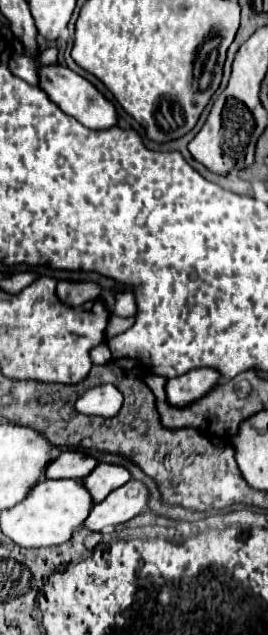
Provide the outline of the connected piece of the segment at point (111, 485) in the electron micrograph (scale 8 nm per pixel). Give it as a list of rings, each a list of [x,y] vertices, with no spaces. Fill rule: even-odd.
[[[97,464],[95,470],[83,478],[83,484],[93,496],[93,502],[101,502],[107,498],[111,490],[123,486],[129,480],[131,480],[131,474],[123,466]]]

